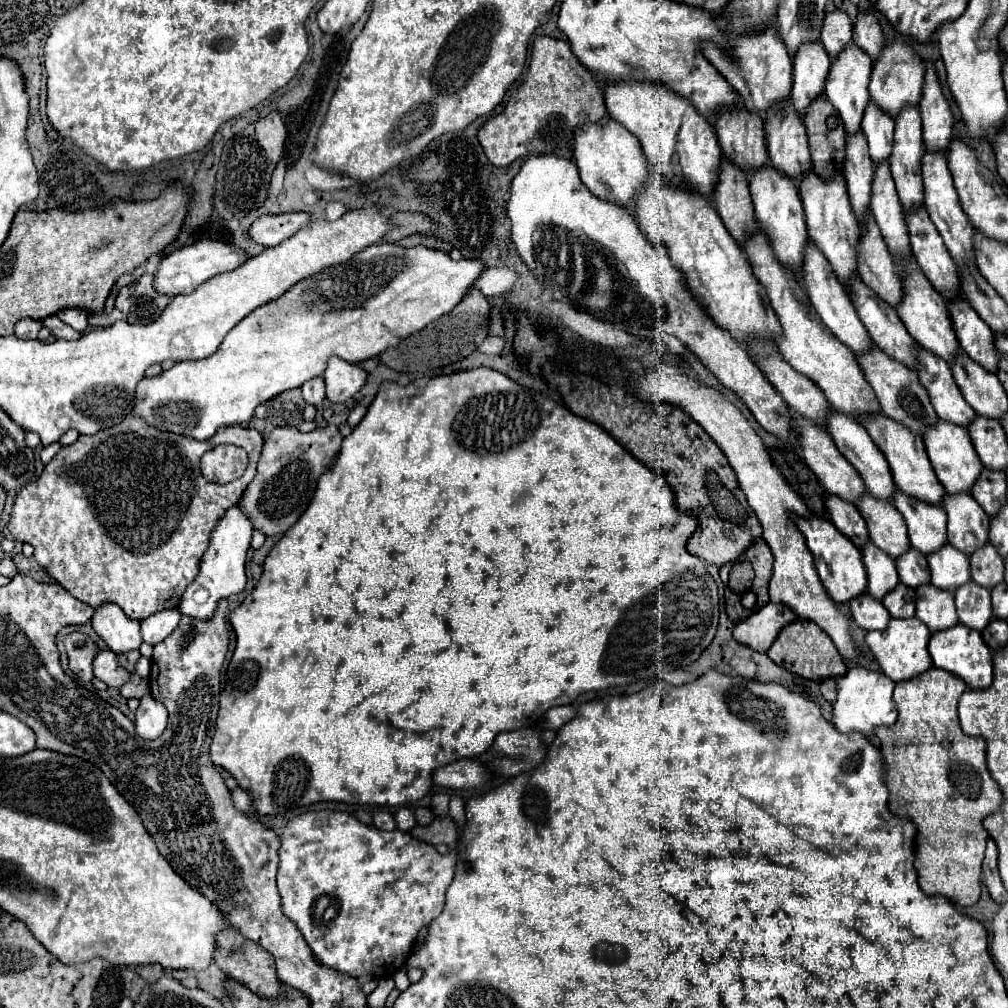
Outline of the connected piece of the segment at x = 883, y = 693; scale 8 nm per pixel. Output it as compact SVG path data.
M854 666L848 670L844 678L836 678L838 698L834 702L834 726L842 734L860 732L864 736L872 736L880 726L894 726L896 710L892 706L892 690L894 682L878 672L870 672L862 666Z

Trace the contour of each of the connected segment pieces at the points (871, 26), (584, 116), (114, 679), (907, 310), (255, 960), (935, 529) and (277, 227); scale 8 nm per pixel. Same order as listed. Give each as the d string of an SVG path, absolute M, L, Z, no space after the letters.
M858 14L858 20L854 24L854 44L864 50L872 60L876 60L884 48L884 36L880 30L880 24L874 14Z
M542 36L542 38L534 40L530 68L528 68L528 74L526 74L522 86L510 96L510 100L506 102L506 106L500 114L486 120L486 124L478 130L478 140L480 140L480 146L486 154L486 158L494 166L508 166L514 160L530 158L532 154L560 156L562 150L570 150L574 146L574 134L582 124L598 122L604 114L606 114L604 94L602 94L598 82L594 80L594 76L572 54L570 44L564 40Z
M110 650L100 652L96 656L96 660L94 660L94 676L98 680L102 680L106 686L116 688L116 690L120 690L132 678L132 674L118 664L116 654L110 652Z
M912 260L910 262L910 270L908 276L902 282L904 286L904 302L900 304L898 316L902 318L902 322L906 324L906 330L910 330L910 336L930 354L946 360L948 364L956 362L956 358L962 354L960 342L956 338L956 330L948 312L948 304L946 300L930 286L930 282L926 282L926 276L922 274L922 270L918 270L918 264Z
M224 928L216 934L216 952L214 952L214 960L220 966L220 970L234 978L236 982L248 986L252 992L256 992L258 996L266 996L266 998L276 998L280 996L280 980L276 976L276 968L274 968L274 958L262 950L260 946L256 946L254 942L242 938L242 934L234 928Z
M900 490L894 494L894 506L904 516L908 526L910 544L924 556L934 554L946 546L946 512L938 506L926 506L924 502L914 502L906 498Z
M294 212L294 214L280 214L280 216L260 216L250 226L250 236L264 246L278 246L282 240L290 238L294 232L298 232L302 226L310 224L312 218L306 212Z

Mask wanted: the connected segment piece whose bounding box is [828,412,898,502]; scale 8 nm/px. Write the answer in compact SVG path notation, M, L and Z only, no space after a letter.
M834 412L834 414L830 416L828 428L830 428L828 432L830 432L836 448L846 456L846 460L848 460L848 462L858 470L858 474L862 476L862 480L864 480L864 484L866 484L866 490L868 490L874 498L878 498L878 500L888 500L888 502L892 502L892 494L894 494L898 488L894 486L894 480L890 478L890 466L888 466L888 462L886 462L884 454L874 446L874 440L870 438L870 434L866 434L866 428L864 428L858 420L848 418L848 416L840 414L840 412Z

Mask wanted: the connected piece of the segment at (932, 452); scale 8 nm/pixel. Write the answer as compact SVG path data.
M940 420L936 426L926 430L924 444L926 444L926 452L930 456L930 462L938 474L938 480L942 482L946 492L948 494L972 494L974 482L978 482L984 466L970 442L968 430Z

